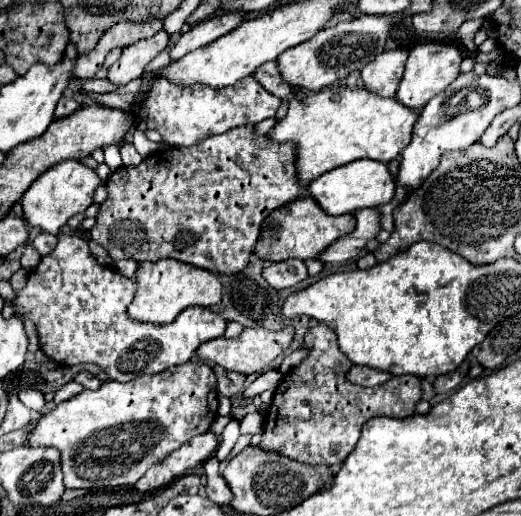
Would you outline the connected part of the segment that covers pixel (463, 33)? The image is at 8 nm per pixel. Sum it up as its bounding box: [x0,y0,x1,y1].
[456,19,484,51]

